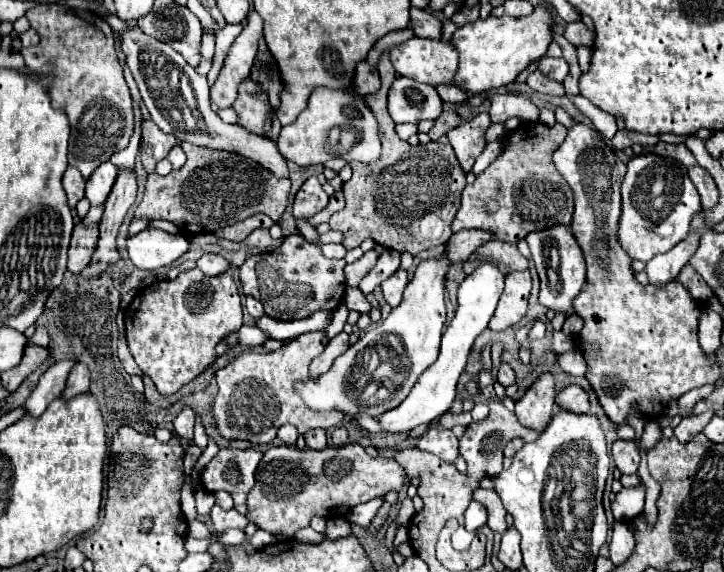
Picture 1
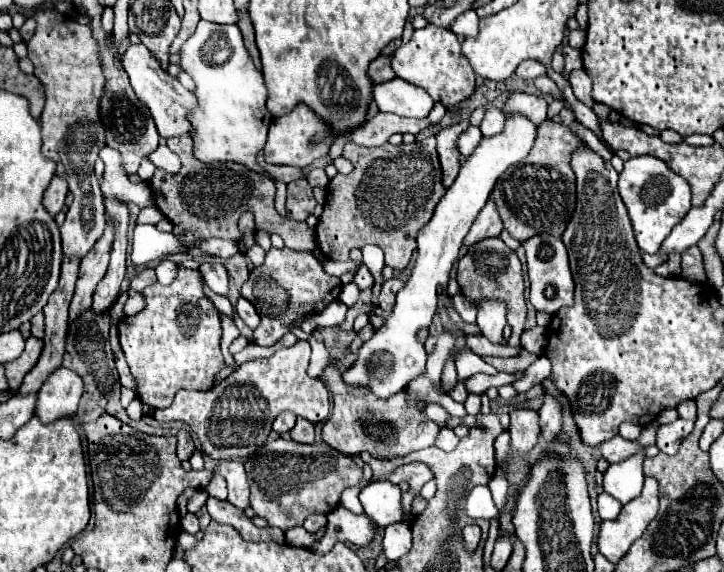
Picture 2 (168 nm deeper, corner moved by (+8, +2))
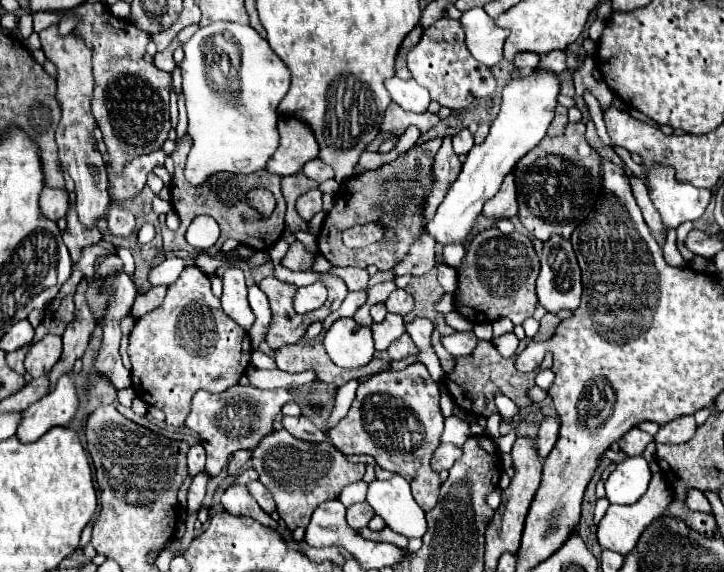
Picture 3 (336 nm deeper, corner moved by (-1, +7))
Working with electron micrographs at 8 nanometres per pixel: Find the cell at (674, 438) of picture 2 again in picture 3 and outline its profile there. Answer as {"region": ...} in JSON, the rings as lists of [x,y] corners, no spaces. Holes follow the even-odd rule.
{"region":[[[685,415],[661,425],[659,433],[655,435],[655,441],[657,443],[685,443],[695,435],[695,431],[697,431],[697,423],[693,415]]]}

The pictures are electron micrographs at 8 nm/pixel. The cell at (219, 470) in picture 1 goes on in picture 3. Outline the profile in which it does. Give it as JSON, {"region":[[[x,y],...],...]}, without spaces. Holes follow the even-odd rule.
{"region":[[[249,481],[247,483],[247,491],[253,495],[253,499],[267,511],[271,513],[275,507],[273,507],[273,497],[269,497],[269,491],[259,483],[259,481]]]}

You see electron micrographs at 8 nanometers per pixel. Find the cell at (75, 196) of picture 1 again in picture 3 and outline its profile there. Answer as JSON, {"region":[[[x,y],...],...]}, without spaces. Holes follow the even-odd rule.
{"region":[[[45,187],[41,191],[41,211],[53,219],[59,221],[61,217],[65,217],[67,209],[69,209],[69,193],[65,189],[57,189],[57,187]]]}

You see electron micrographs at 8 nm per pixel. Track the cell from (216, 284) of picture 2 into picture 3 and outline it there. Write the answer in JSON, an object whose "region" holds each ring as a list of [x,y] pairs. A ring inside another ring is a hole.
{"region":[[[237,265],[227,267],[221,279],[223,279],[223,295],[221,295],[223,311],[231,319],[235,319],[245,331],[249,331],[249,327],[253,325],[253,311],[247,303],[247,285],[243,271]]]}

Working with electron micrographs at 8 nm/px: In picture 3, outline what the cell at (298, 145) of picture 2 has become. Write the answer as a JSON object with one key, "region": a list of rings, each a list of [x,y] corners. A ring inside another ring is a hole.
{"region":[[[285,117],[279,119],[281,143],[273,157],[267,163],[267,171],[277,175],[293,175],[301,167],[319,155],[319,143],[313,137],[313,131],[301,119]]]}

